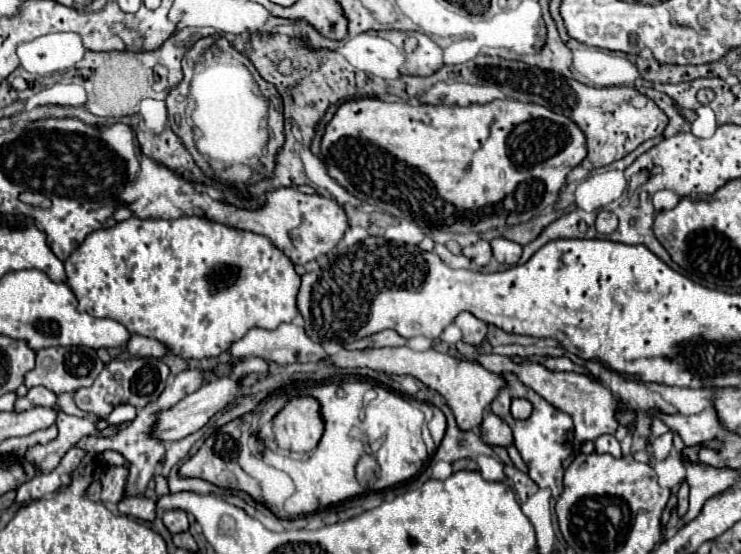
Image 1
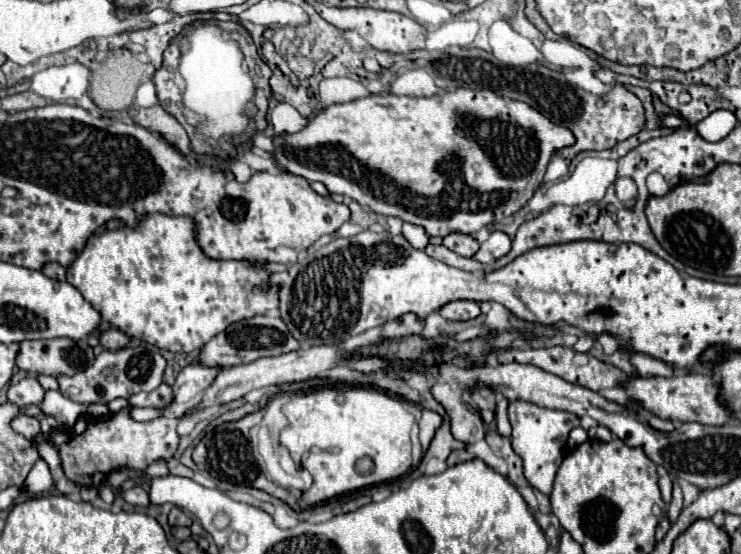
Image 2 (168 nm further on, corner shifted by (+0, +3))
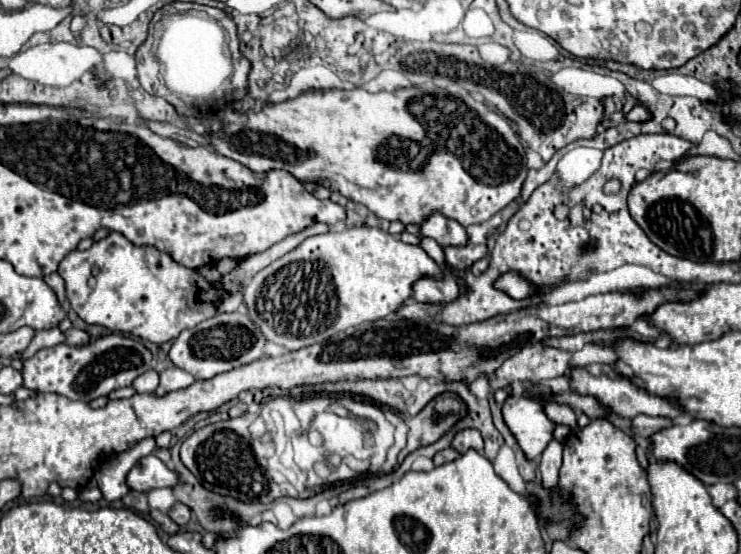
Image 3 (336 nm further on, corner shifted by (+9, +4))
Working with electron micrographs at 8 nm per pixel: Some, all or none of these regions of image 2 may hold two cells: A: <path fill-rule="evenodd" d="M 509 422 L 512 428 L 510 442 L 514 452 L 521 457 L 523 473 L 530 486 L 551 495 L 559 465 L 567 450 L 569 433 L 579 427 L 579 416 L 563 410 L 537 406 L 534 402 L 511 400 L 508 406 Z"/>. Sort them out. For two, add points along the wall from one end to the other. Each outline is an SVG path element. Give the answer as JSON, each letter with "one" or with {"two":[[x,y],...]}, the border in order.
{"A":"one"}

